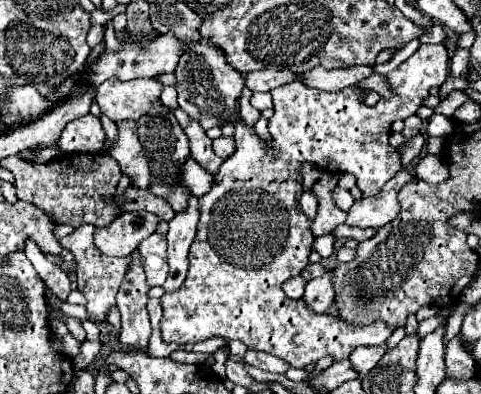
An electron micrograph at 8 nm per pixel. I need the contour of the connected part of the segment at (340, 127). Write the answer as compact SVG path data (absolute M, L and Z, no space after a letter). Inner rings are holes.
M421 44L419 50L399 68L385 74L391 98L381 98L373 108L361 102L363 90L353 86L333 94L307 88L303 82L291 82L275 88L275 114L269 120L269 134L273 140L271 150L263 150L263 142L259 142L263 138L253 128L248 128L241 118L237 118L233 134L237 150L223 162L219 174L215 176L215 186L211 188L211 192L199 198L201 220L197 226L197 236L189 250L187 278L179 290L169 292L161 298L163 318L159 326L163 342L195 344L213 336L223 336L227 340L241 340L249 350L263 350L277 358L283 358L293 368L303 368L327 354L335 356L335 360L343 360L349 358L349 354L357 346L383 344L393 334L393 330L385 322L375 320L367 326L355 326L329 312L315 314L307 308L305 300L287 298L281 290L281 284L285 280L299 276L301 270L309 264L311 244L315 240L309 228L311 220L307 220L307 216L299 208L299 196L303 190L301 166L309 162L319 170L333 174L350 173L357 178L357 188L363 192L363 198L375 196L383 188L383 184L401 170L399 152L389 146L391 124L415 114L421 102L429 96L429 88L441 86L445 82L447 70L449 54L443 44Z

